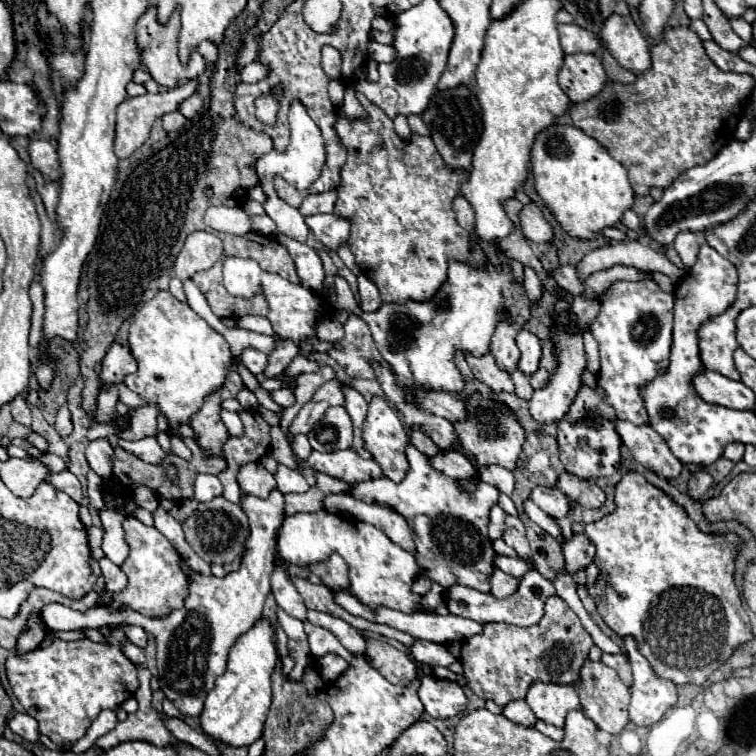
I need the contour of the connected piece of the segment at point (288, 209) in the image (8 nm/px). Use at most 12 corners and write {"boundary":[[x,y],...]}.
{"boundary":[[261,177],[267,193],[265,211],[277,229],[305,243],[305,217],[281,201],[269,179]]}

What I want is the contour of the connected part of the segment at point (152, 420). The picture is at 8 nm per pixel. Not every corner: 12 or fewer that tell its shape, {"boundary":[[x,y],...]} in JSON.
{"boundary":[[139,407],[125,441],[137,441],[157,431],[157,409]]}

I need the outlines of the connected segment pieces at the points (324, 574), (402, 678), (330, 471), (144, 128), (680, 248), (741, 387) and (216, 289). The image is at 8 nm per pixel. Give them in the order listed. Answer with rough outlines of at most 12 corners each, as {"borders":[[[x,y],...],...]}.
{"borders":[[[329,557],[309,571],[335,593],[351,587],[347,563]],[[367,637],[365,659],[387,681],[409,685],[415,663],[383,639]],[[353,449],[313,451],[315,471],[353,483],[385,477],[373,459]],[[199,81],[129,97],[117,107],[115,155],[131,157],[157,117],[177,111]],[[679,233],[673,247],[683,265],[691,269],[697,261],[701,237]],[[705,371],[693,385],[705,401],[753,411],[755,393],[741,381]],[[221,263],[192,279],[217,317],[267,317],[263,297],[229,297]]]}

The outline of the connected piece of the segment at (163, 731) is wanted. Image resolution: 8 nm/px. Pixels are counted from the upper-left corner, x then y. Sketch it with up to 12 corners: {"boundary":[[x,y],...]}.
{"boundary":[[137,671],[139,709],[97,739],[101,751],[125,741],[165,747],[175,739],[151,705],[152,673]]}

